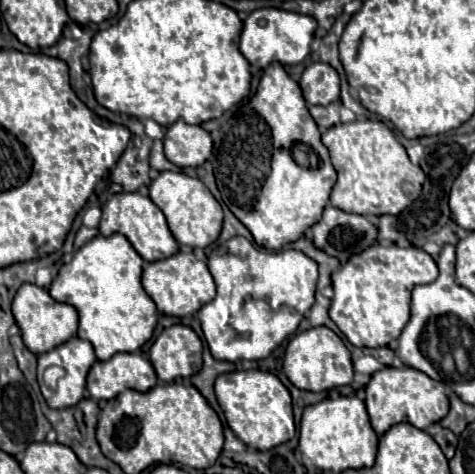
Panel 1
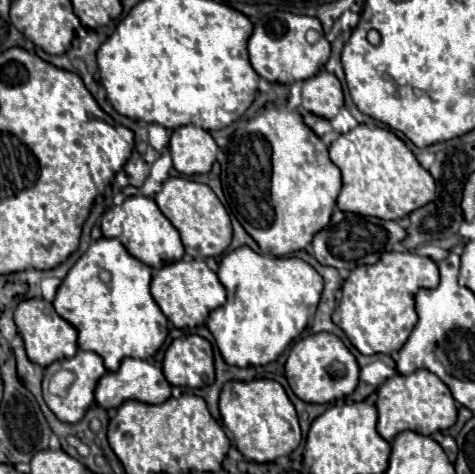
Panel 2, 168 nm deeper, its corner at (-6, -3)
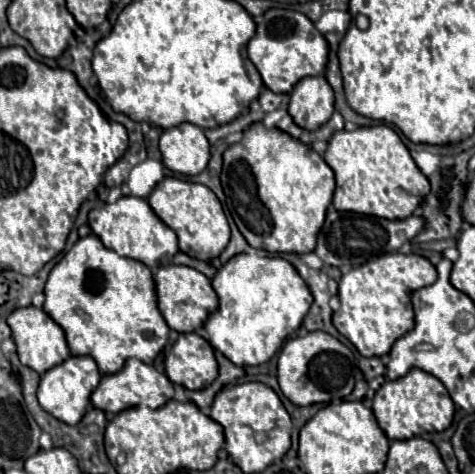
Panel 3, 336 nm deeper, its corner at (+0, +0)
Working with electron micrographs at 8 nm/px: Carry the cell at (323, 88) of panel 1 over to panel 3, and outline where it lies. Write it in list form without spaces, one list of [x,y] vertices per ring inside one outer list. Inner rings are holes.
[[[322,75],[302,79],[290,93],[288,115],[294,119],[298,127],[302,127],[308,133],[328,123],[332,111],[334,93]]]

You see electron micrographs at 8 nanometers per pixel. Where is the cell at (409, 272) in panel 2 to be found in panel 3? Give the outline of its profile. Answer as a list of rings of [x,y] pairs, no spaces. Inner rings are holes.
[[[386,253],[358,269],[342,275],[338,287],[340,309],[334,313],[334,327],[358,349],[362,357],[382,357],[390,353],[396,339],[414,329],[412,293],[434,283],[436,267],[414,253]]]

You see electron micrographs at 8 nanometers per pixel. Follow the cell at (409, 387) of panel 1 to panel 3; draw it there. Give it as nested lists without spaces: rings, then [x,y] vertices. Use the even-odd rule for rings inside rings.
[[[412,369],[408,375],[396,379],[396,381],[386,381],[374,395],[374,405],[372,405],[374,417],[386,437],[390,441],[394,439],[410,439],[422,433],[434,433],[434,431],[444,431],[452,425],[454,419],[454,403],[446,391],[446,387],[430,373],[422,369]]]

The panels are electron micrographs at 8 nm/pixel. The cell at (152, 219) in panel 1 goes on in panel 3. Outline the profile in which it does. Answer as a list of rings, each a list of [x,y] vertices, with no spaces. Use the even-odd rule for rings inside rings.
[[[120,197],[116,203],[106,203],[98,209],[92,209],[88,215],[88,225],[94,231],[94,235],[108,247],[114,249],[122,257],[136,259],[150,267],[152,271],[160,265],[162,257],[176,255],[178,249],[178,237],[176,233],[166,227],[152,211],[146,199],[140,197]]]

